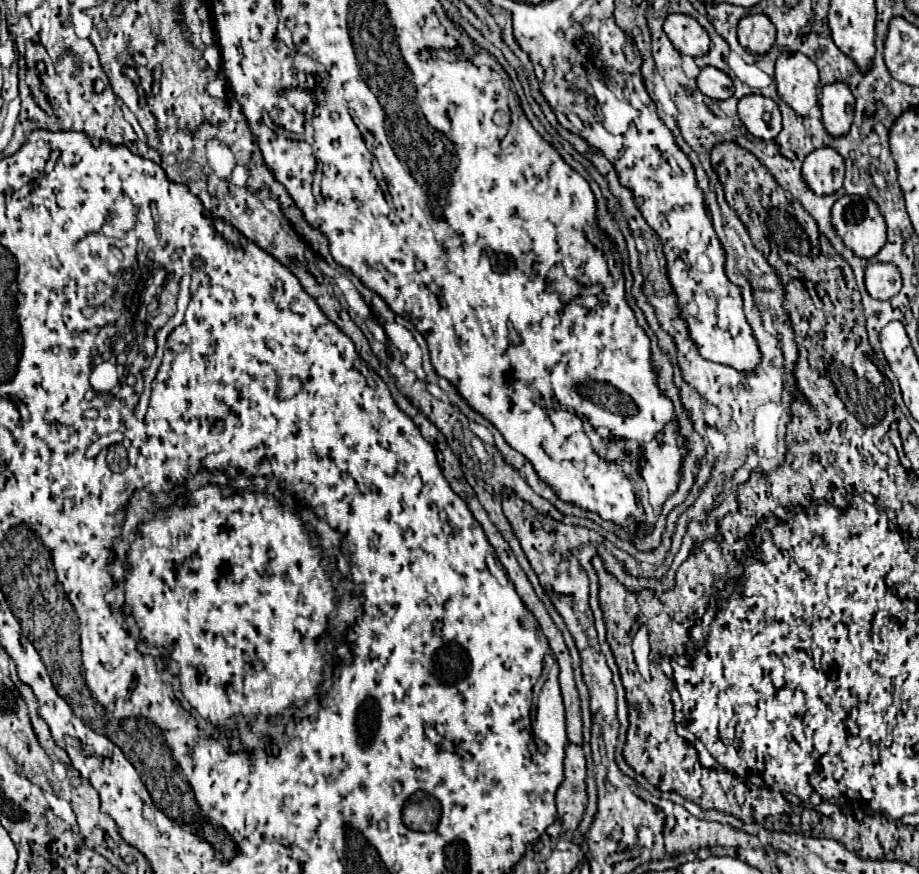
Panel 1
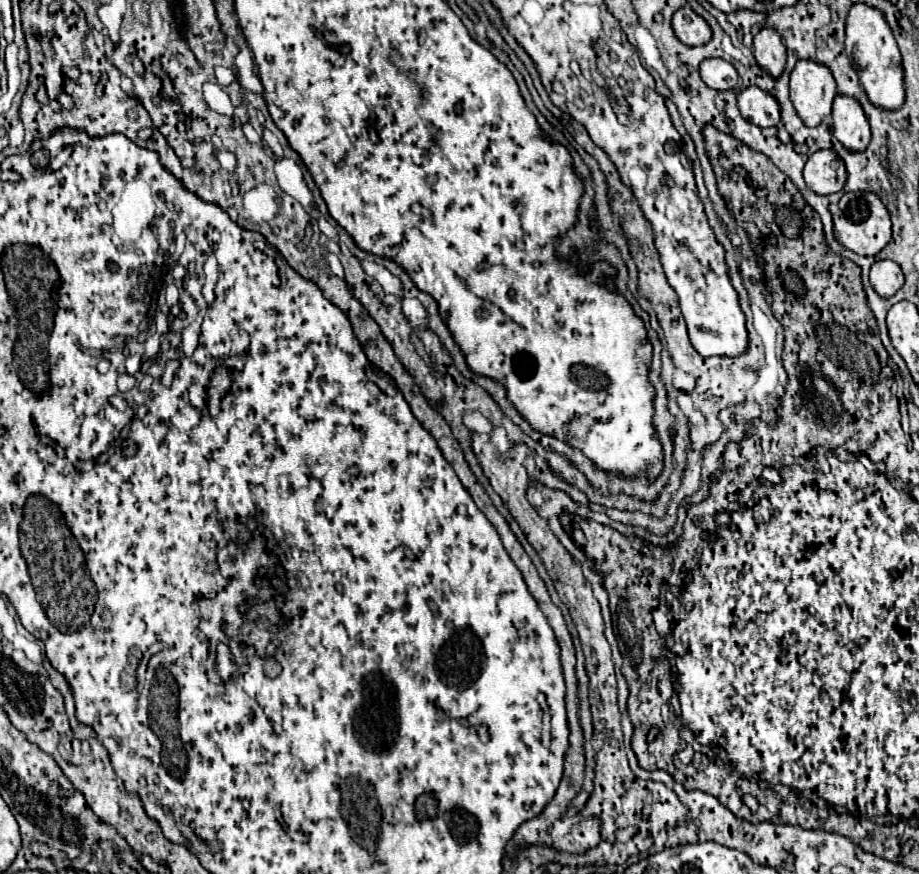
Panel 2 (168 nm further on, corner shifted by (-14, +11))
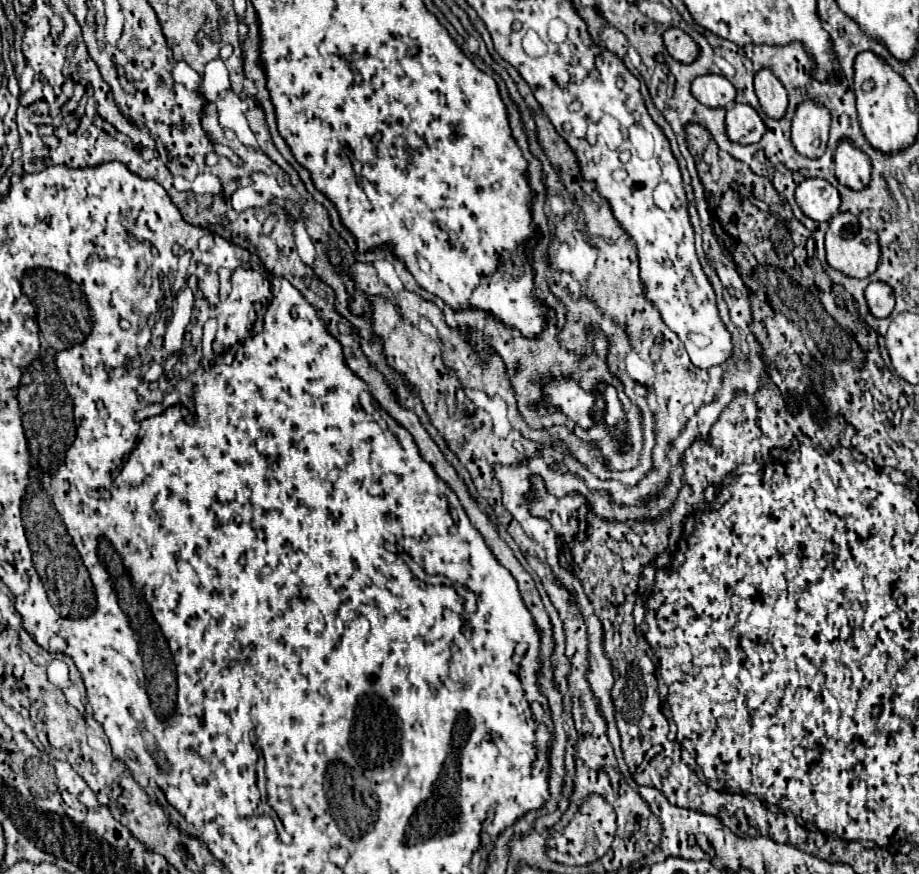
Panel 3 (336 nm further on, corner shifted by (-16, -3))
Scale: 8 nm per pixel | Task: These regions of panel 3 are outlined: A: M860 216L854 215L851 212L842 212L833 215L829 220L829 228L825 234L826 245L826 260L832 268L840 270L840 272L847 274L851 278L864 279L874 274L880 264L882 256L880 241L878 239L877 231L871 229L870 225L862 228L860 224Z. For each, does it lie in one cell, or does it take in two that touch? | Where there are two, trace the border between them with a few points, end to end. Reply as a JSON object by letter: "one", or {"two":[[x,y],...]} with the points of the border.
{"A":"one"}

